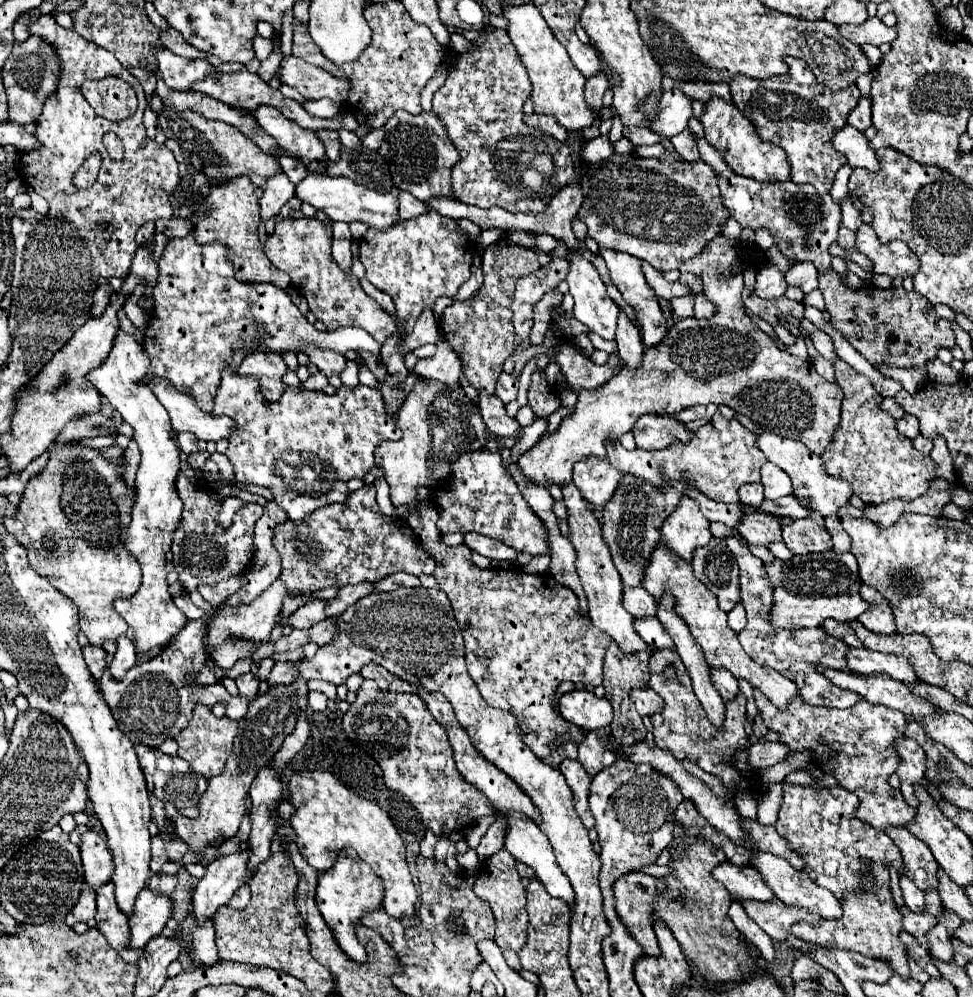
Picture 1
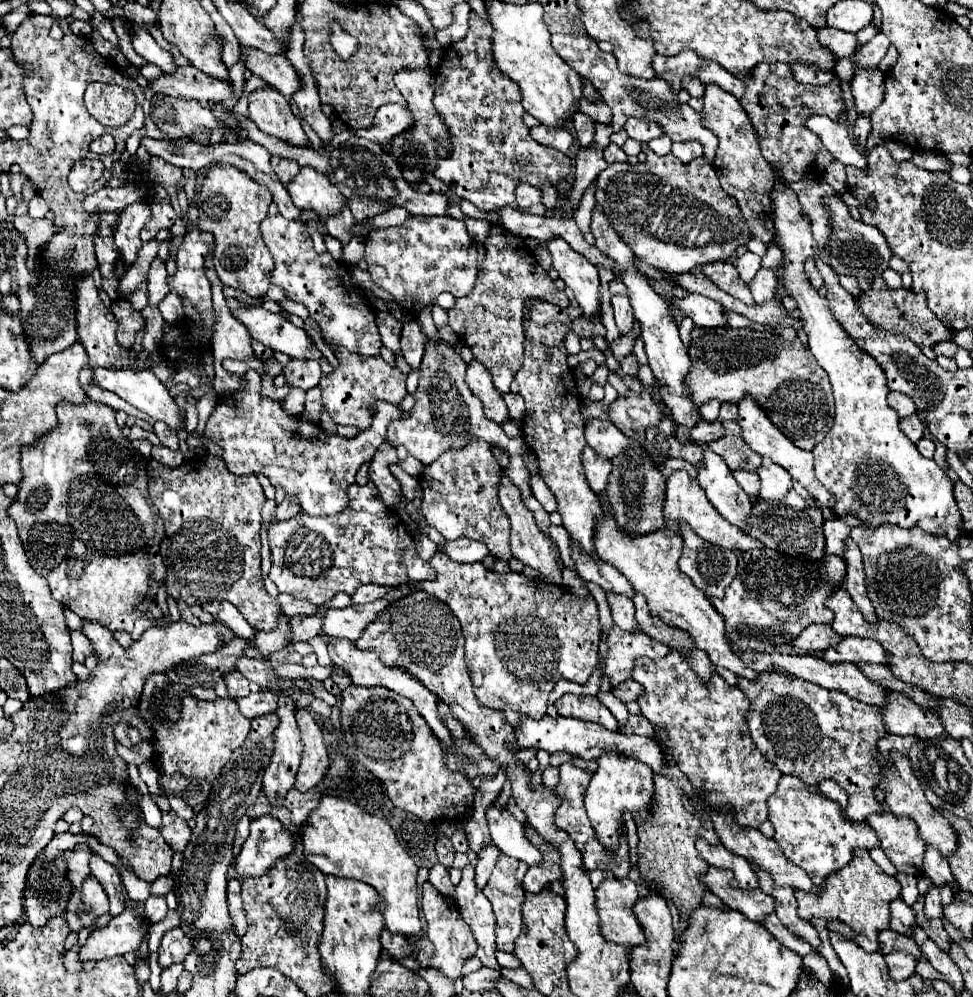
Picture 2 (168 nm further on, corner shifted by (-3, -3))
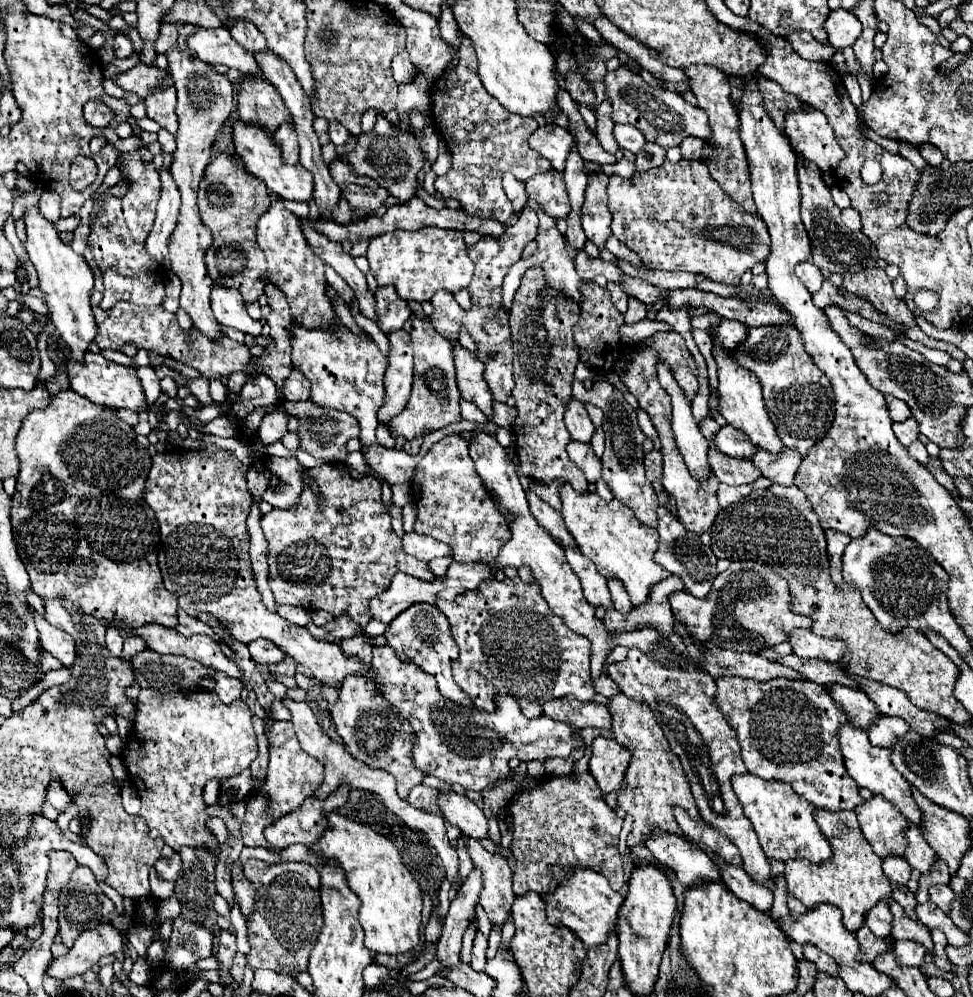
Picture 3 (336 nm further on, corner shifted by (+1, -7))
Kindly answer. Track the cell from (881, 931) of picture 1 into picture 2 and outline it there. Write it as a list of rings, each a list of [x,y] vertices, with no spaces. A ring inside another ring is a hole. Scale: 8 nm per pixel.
[[[854,850],[852,860],[842,870],[834,872],[826,878],[826,884],[818,892],[804,892],[794,890],[794,896],[798,900],[798,914],[804,920],[812,920],[814,916],[830,920],[840,920],[852,926],[856,934],[858,946],[864,950],[878,950],[878,938],[876,932],[884,930],[888,926],[890,910],[888,902],[896,900],[900,896],[900,884],[894,876],[888,876],[882,872],[882,868],[870,858],[868,850]]]

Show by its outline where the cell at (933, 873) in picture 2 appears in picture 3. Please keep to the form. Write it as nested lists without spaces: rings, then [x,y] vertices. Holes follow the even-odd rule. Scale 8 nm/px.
[[[914,826],[910,830],[906,830],[906,838],[908,838],[908,848],[906,848],[904,858],[908,860],[908,864],[912,868],[926,874],[932,868],[932,864],[936,862],[936,858],[938,858],[936,852],[928,846],[928,842],[924,842],[924,836]]]

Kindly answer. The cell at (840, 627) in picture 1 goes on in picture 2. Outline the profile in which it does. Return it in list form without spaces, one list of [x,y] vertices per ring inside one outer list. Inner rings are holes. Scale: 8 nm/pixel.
[[[830,624],[824,626],[808,626],[800,636],[796,636],[792,640],[792,654],[804,656],[816,650],[824,650],[824,646],[832,646],[840,640],[842,636],[838,636],[834,630],[830,630]]]

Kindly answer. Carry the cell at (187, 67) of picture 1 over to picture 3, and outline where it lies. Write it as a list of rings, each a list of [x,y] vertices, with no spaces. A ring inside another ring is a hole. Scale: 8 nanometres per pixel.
[[[118,34],[116,40],[114,40],[114,50],[116,50],[116,56],[118,58],[130,58],[130,56],[136,56],[136,48],[132,44],[132,40],[124,34]]]

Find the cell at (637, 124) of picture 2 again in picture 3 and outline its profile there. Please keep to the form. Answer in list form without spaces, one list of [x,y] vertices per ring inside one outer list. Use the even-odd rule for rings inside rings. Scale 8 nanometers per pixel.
[[[616,124],[616,126],[614,126],[614,136],[616,136],[620,148],[630,150],[632,154],[638,154],[638,152],[644,148],[644,144],[646,144],[644,134],[640,134],[640,130],[636,130],[636,126]]]

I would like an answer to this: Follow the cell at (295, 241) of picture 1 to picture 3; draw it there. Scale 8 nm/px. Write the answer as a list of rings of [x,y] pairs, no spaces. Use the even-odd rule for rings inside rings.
[[[274,202],[270,210],[260,216],[256,238],[268,260],[268,280],[286,294],[292,318],[308,330],[330,328],[332,332],[338,332],[342,324],[334,310],[332,298],[326,294],[328,282],[324,276],[324,262],[316,258],[308,242],[304,242],[304,232],[300,230],[300,222],[296,220],[296,216],[288,212],[280,202]]]

